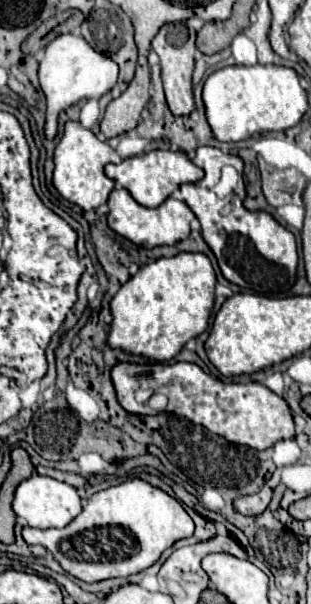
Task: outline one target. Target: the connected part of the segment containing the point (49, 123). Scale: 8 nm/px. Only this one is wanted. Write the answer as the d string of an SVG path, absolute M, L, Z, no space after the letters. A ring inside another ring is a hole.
M62 34L46 46L38 76L40 76L40 86L42 86L42 90L46 94L46 102L48 102L44 132L46 132L46 138L52 140L58 130L58 114L64 108L70 108L72 104L76 104L80 100L100 98L102 94L110 92L118 80L118 66L106 54L96 52L82 36Z

